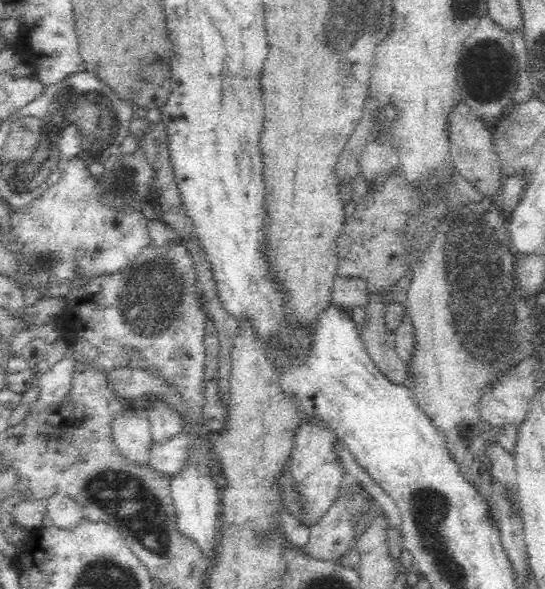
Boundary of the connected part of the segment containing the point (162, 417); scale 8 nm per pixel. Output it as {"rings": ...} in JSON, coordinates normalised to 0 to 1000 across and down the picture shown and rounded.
{"rings":[[[277,676],[283,684],[273,694],[275,722],[283,740],[283,750],[288,756],[305,756],[323,740],[339,735],[338,723],[330,708],[325,706],[303,684],[290,677]]]}

